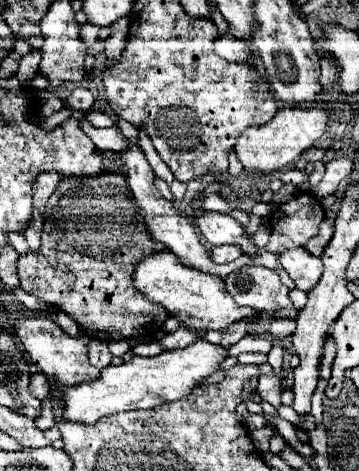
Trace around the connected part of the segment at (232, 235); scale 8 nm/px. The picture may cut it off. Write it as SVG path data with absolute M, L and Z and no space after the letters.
M207 192L197 194L191 202L193 222L201 230L201 234L215 246L239 244L243 252L255 254L257 252L255 240L251 236L247 236L245 228L235 218L231 218L229 214L223 214L223 212L203 210L203 194L207 194Z

